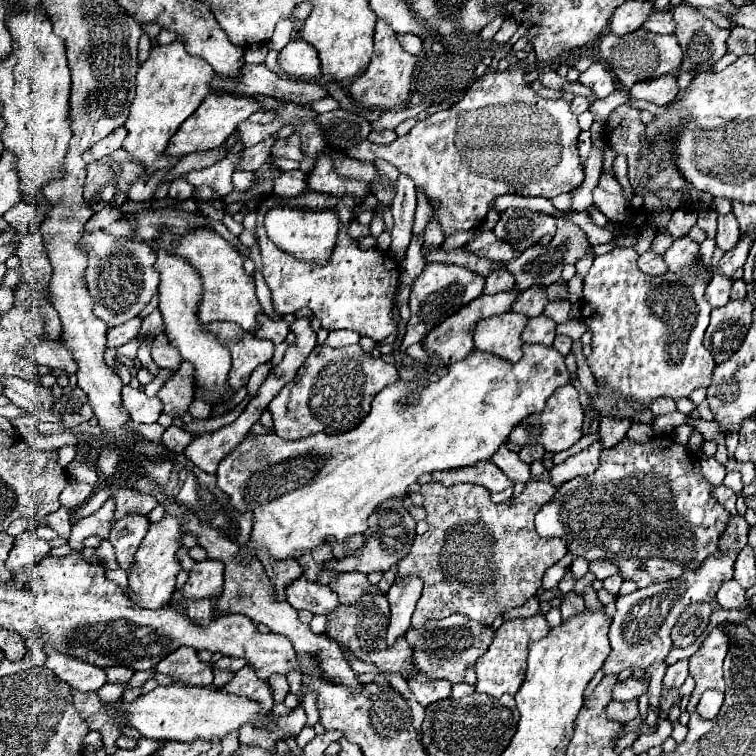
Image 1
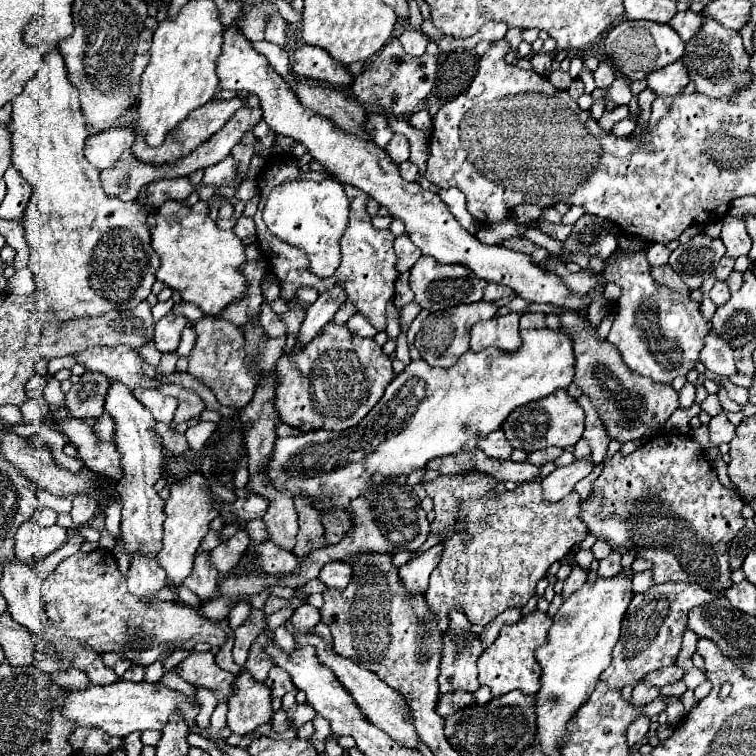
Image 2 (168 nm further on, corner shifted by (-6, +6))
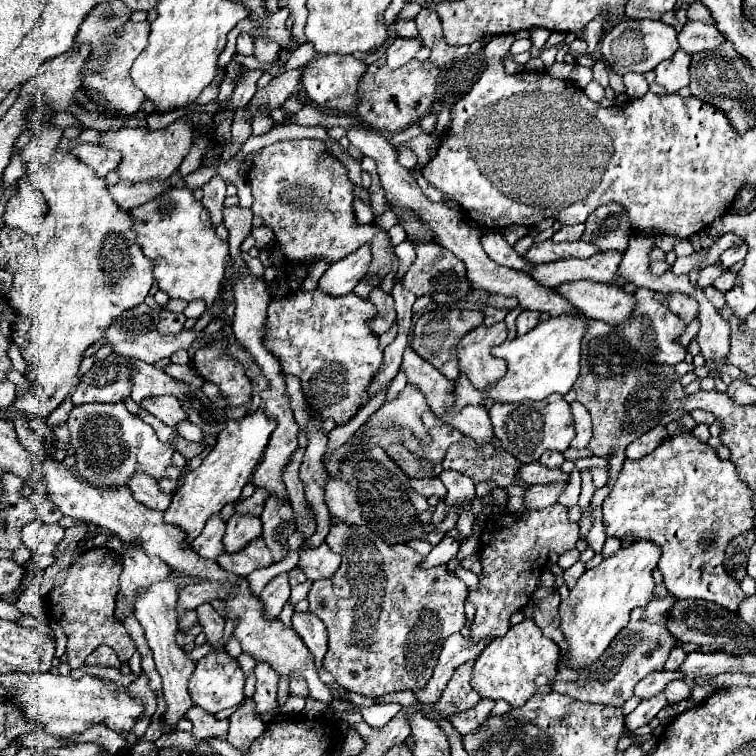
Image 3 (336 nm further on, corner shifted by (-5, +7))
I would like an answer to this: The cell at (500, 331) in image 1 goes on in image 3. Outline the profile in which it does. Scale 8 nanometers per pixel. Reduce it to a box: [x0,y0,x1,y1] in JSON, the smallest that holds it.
[458,322,507,392]

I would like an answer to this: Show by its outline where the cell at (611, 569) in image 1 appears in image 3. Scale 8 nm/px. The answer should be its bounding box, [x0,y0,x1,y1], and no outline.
[586,506,606,552]

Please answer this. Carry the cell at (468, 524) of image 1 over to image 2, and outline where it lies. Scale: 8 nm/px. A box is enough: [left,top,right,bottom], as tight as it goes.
[421,471,587,629]

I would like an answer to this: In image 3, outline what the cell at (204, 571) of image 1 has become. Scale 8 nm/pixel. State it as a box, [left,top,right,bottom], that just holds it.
[224,514,262,552]

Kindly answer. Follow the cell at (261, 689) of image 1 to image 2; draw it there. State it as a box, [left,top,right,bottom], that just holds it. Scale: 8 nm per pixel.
[227,671,273,735]

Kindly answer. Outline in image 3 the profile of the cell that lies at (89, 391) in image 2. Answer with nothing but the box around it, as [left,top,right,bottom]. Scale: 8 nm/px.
[72,352,132,404]

